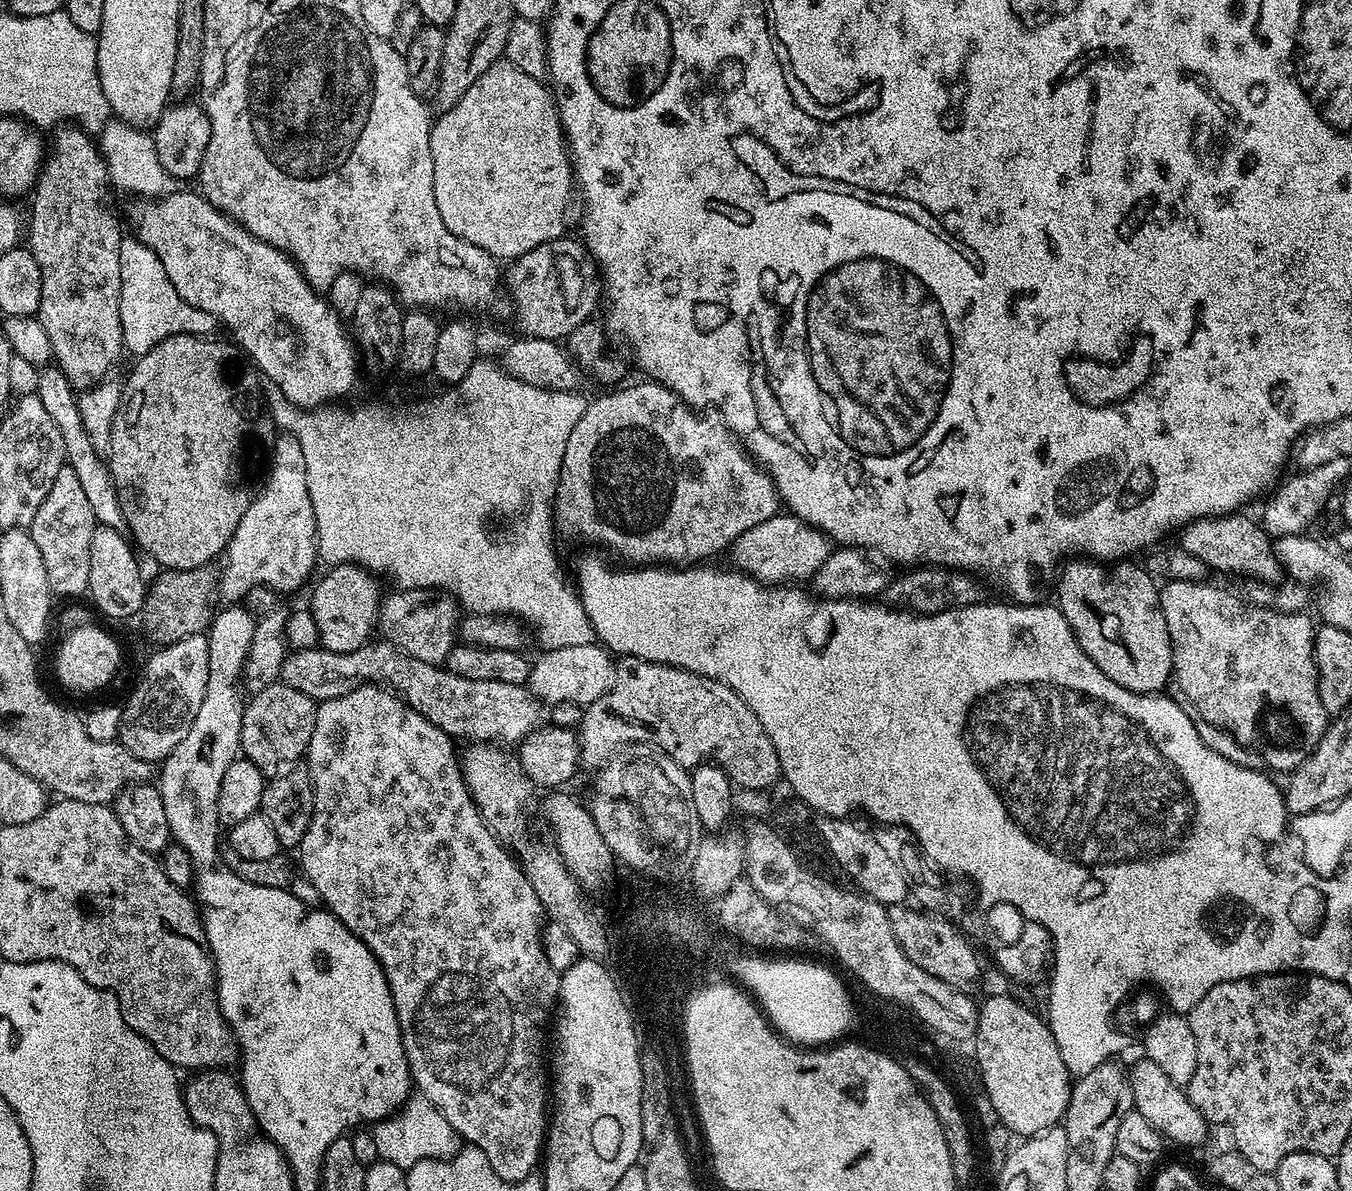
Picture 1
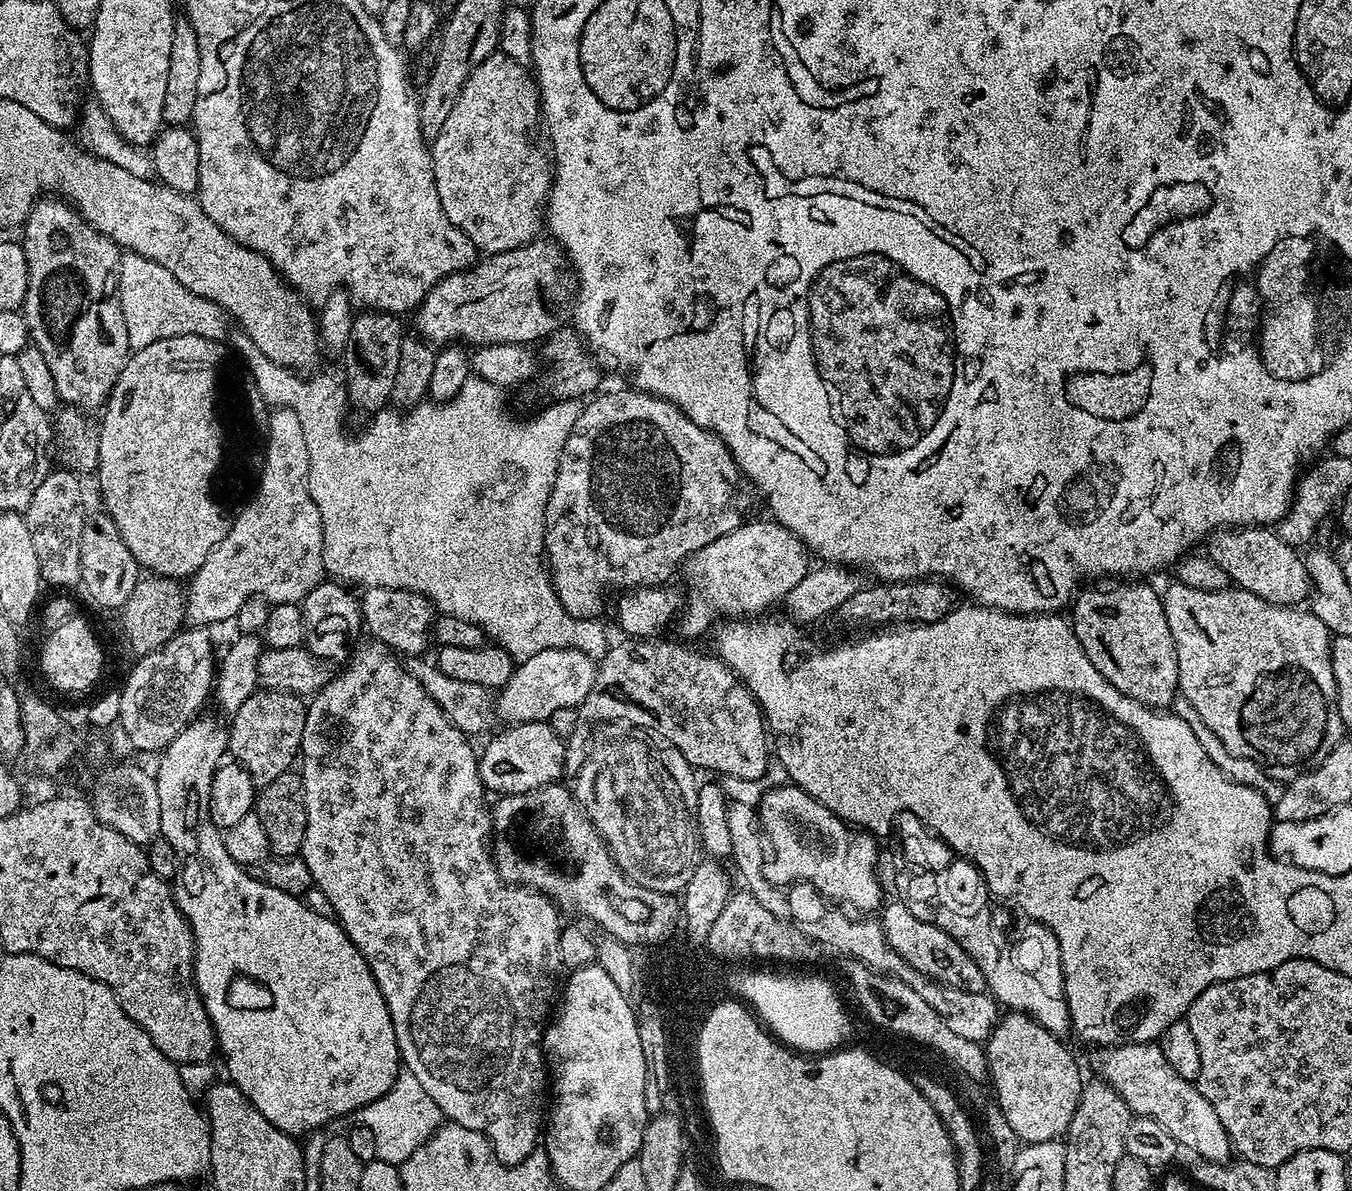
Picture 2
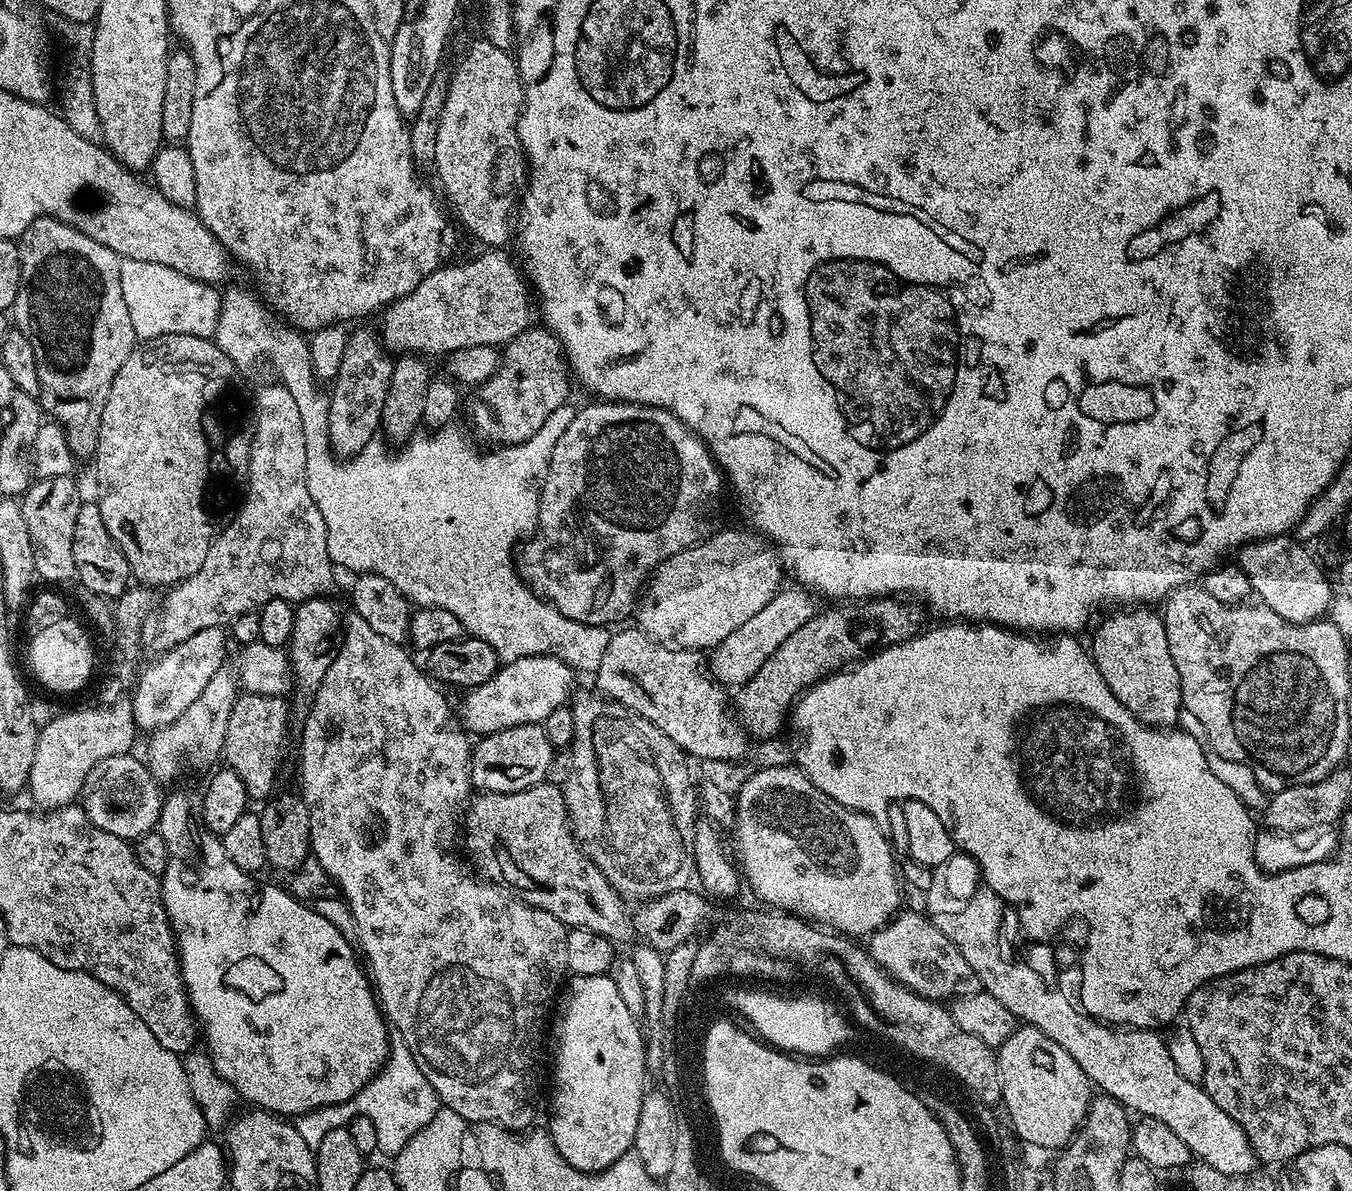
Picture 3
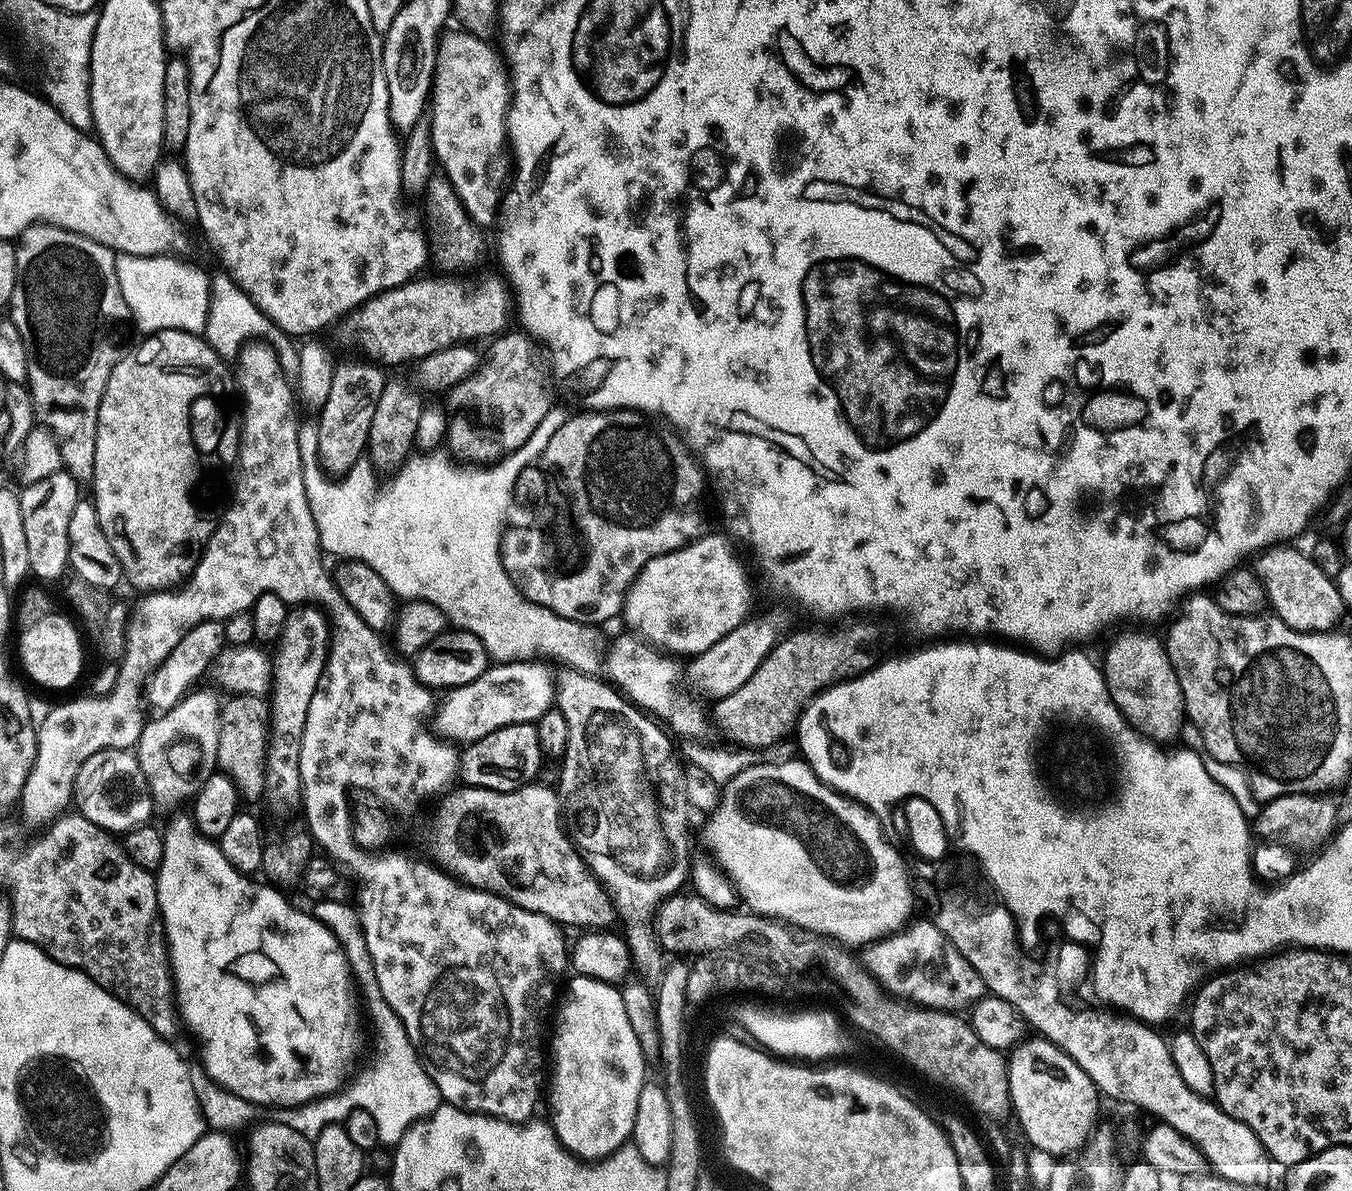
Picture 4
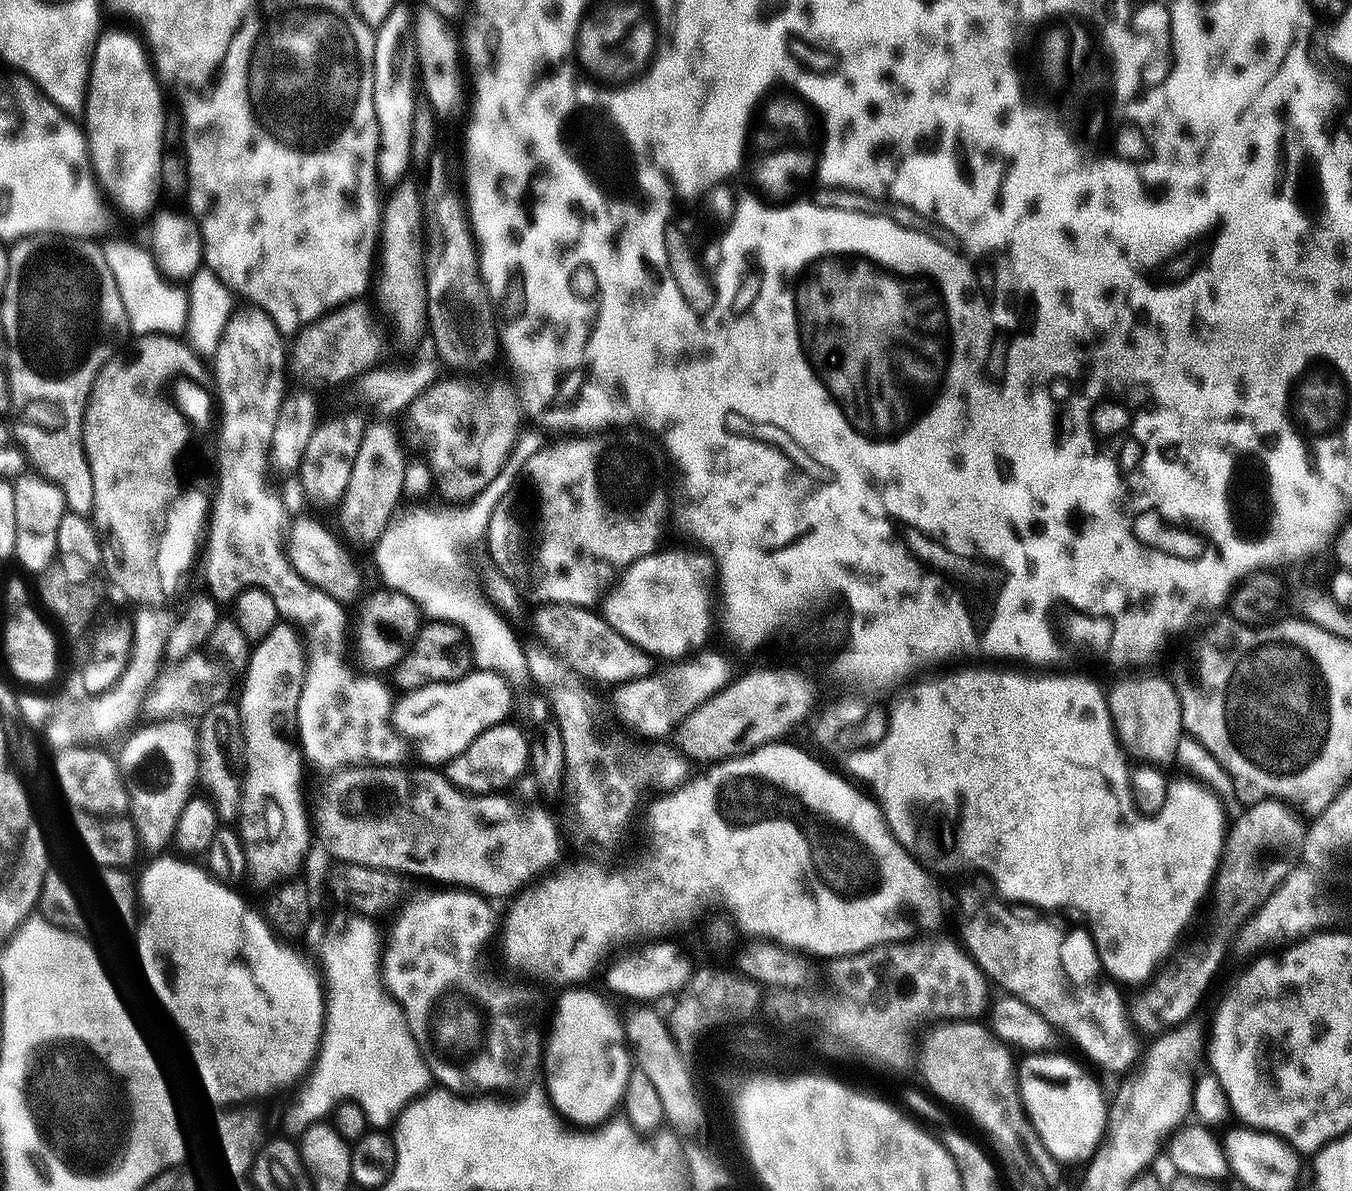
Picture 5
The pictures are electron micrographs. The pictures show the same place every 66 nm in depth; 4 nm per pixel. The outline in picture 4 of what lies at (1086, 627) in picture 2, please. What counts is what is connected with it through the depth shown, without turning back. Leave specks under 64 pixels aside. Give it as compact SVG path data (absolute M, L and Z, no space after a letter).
M1148 632L1122 633L1102 659L1102 671L1114 706L1131 728L1151 742L1175 741L1179 737L1186 721L1182 686L1161 637L1159 640Z

